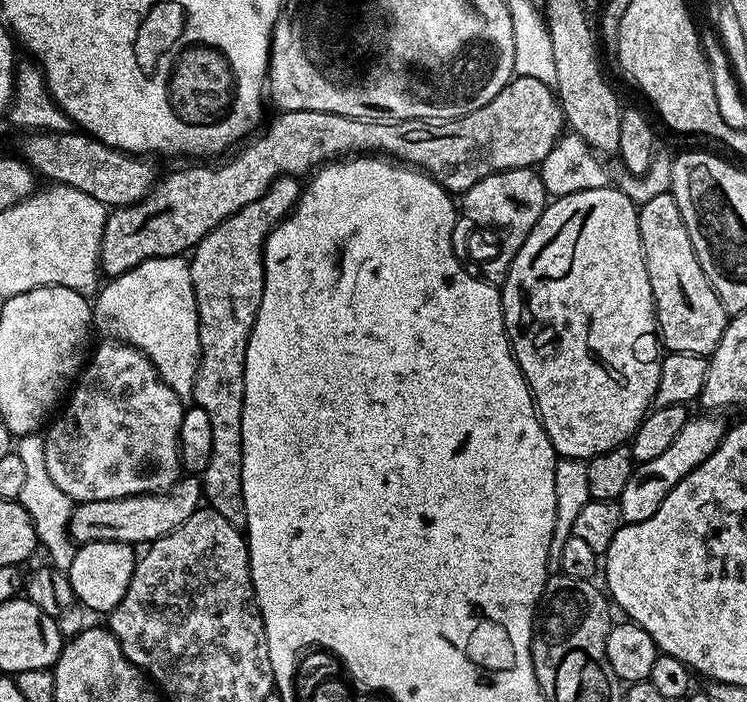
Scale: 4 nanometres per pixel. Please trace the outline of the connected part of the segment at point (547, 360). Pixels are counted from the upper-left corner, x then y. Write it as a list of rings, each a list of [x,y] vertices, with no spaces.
[[[607,186],[553,199],[509,264],[508,274],[502,280],[500,301],[504,307],[504,325],[508,331],[508,340],[512,343],[512,352],[526,378],[528,389],[532,391],[540,421],[557,457],[589,462],[620,445],[627,445],[653,407],[662,359],[662,341],[656,326],[654,294],[650,290],[650,274],[646,274],[646,254],[642,246],[642,234],[638,230],[638,205],[631,200],[627,191],[620,189],[619,192],[614,186]]]

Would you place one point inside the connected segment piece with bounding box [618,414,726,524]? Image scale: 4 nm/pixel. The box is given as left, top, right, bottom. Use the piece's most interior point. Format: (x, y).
(649, 483)

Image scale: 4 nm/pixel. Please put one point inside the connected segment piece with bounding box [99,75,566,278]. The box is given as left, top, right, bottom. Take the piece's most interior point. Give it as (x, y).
(519, 127)

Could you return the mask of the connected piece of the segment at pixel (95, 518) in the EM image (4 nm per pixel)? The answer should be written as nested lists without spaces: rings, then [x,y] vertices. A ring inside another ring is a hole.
[[[188,474],[176,481],[176,485],[167,492],[147,492],[141,496],[127,496],[126,498],[106,498],[98,502],[79,501],[72,509],[72,517],[68,524],[68,534],[77,545],[90,542],[122,542],[133,546],[147,546],[153,540],[170,534],[170,530],[178,530],[190,514],[194,514],[202,504],[202,484],[195,475]]]

